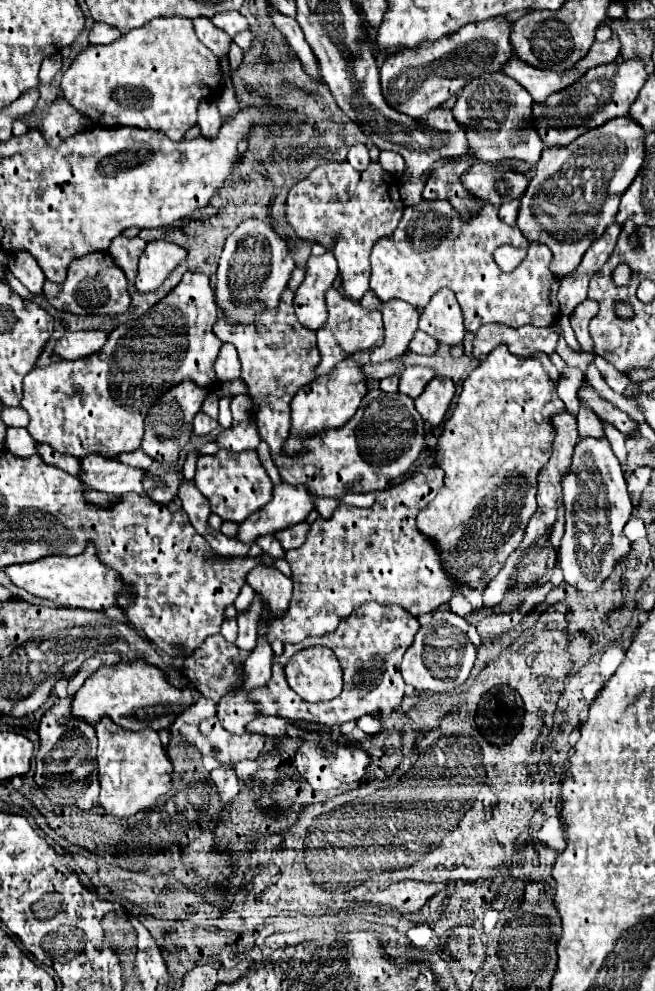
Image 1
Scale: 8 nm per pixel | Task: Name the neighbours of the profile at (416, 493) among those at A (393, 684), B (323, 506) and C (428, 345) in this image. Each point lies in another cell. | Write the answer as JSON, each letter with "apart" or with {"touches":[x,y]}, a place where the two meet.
{"A":{"touches":[351,613]},"B":{"touches":[330,516]},"C":"apart"}

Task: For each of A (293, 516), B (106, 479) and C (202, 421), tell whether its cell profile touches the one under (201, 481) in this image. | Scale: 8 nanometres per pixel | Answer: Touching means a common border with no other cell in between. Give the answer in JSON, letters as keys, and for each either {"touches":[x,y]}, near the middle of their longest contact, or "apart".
{"A":{"touches":[259,508]},"B":"apart","C":"apart"}

